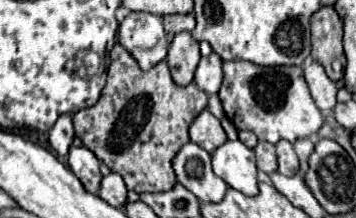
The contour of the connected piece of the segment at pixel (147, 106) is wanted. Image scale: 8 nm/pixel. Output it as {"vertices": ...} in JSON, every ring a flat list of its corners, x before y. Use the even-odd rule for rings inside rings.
{"vertices":[[115,44,109,52,107,82,97,104,73,114,75,134,83,140,111,172,123,176,131,192,165,192,175,186,171,160,189,142,189,124,207,106,207,94,195,84,177,86,171,80,167,62,159,62,153,70,143,72,133,56]]}

